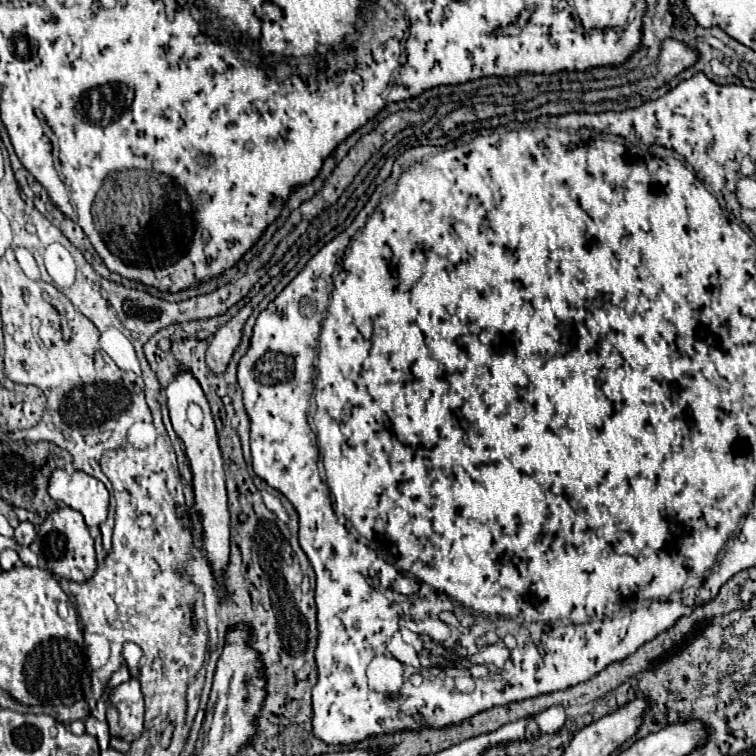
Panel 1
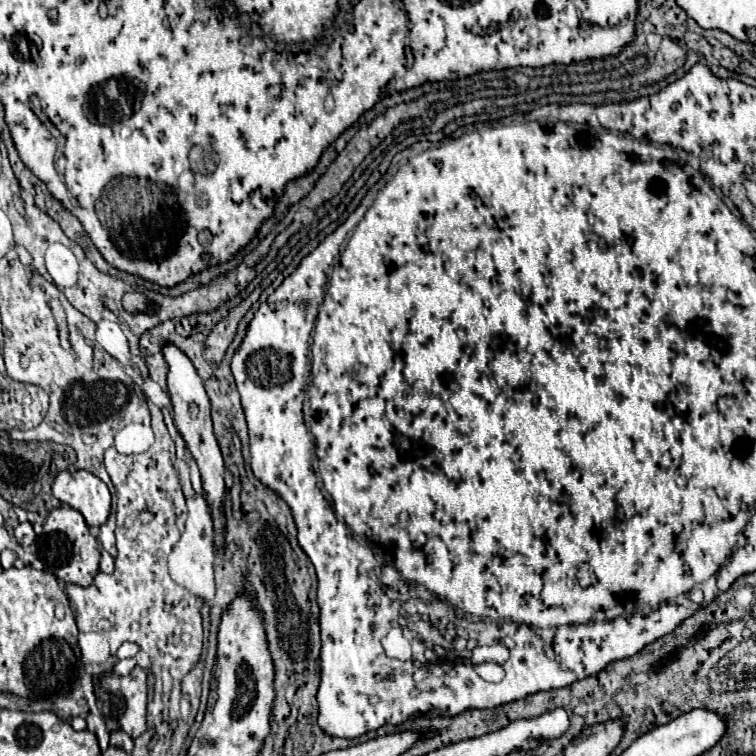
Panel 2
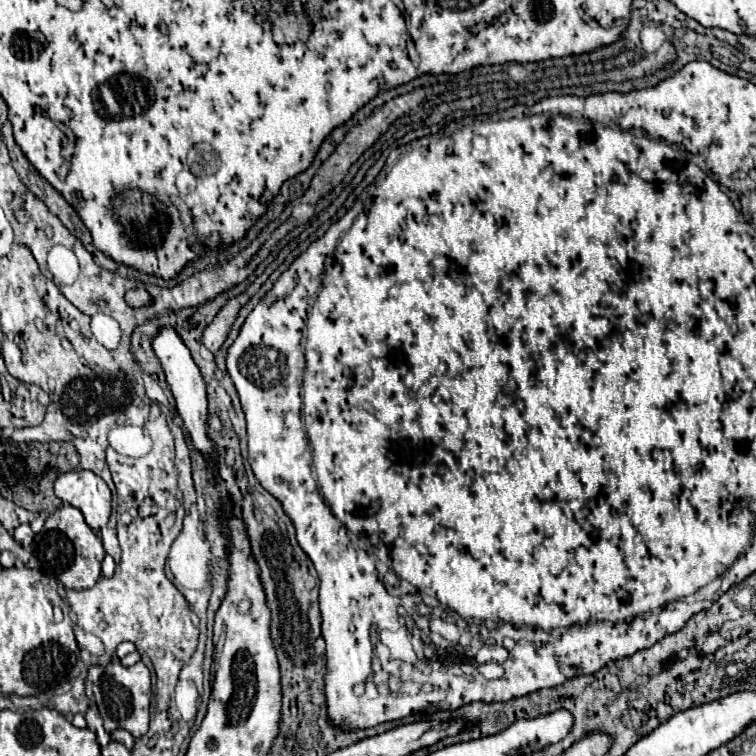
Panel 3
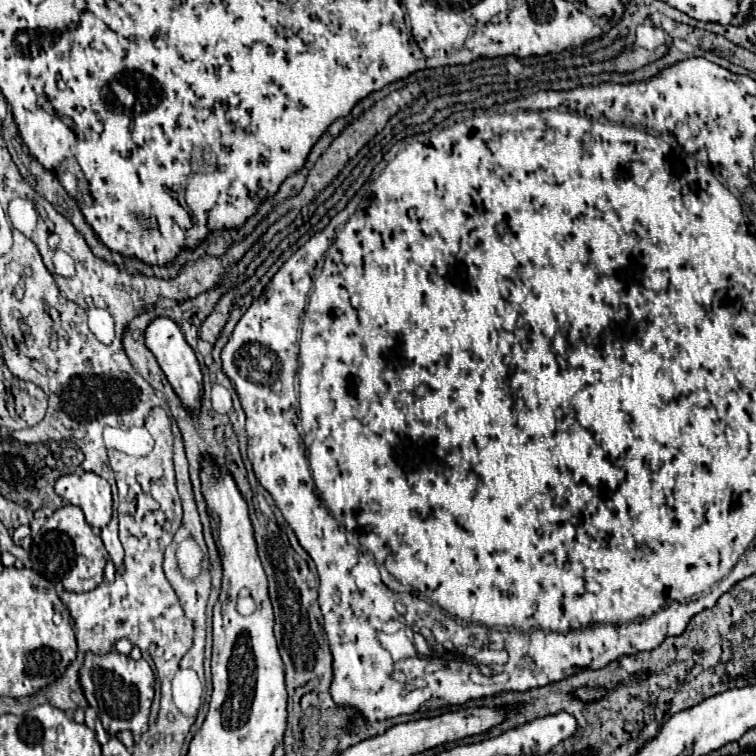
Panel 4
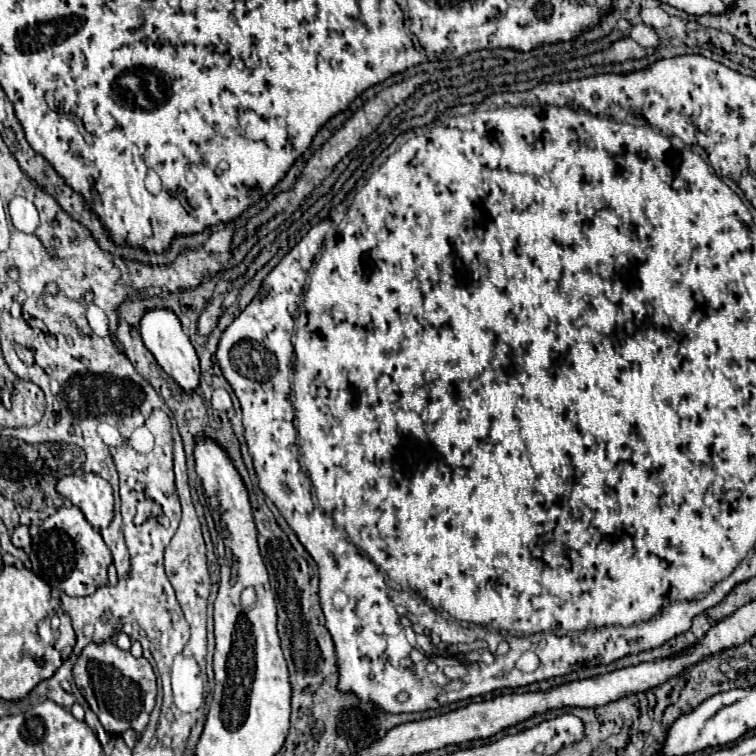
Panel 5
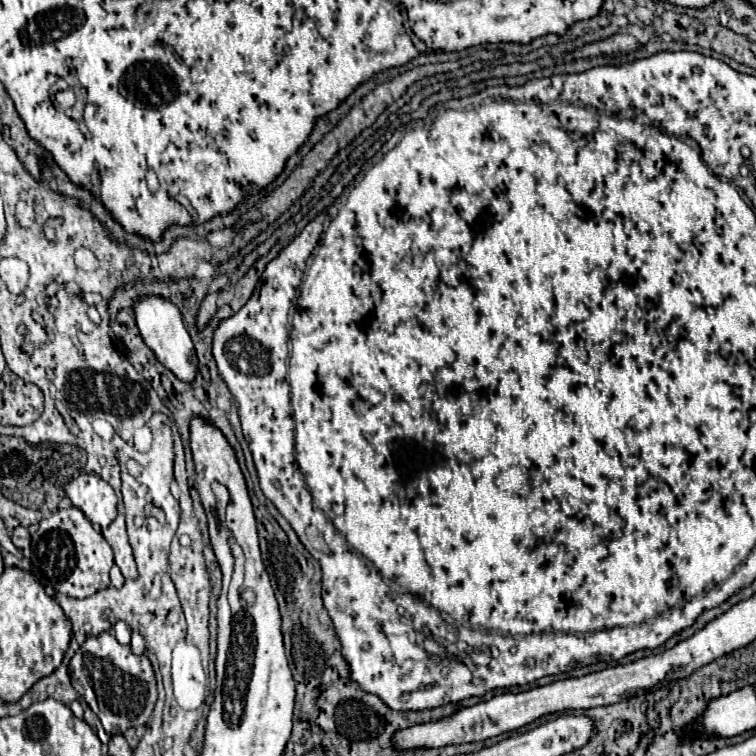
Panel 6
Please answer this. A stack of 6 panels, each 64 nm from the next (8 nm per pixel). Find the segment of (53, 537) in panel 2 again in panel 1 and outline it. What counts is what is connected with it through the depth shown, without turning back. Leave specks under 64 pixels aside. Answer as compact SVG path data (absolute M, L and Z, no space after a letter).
M58 508L52 514L48 514L48 518L44 520L44 524L40 526L38 532L38 540L42 544L42 556L48 564L48 568L66 580L74 580L74 582L88 582L92 578L92 574L96 572L98 564L96 564L96 552L94 552L94 540L88 532L88 526L84 524L84 518L80 512L72 510L72 508Z

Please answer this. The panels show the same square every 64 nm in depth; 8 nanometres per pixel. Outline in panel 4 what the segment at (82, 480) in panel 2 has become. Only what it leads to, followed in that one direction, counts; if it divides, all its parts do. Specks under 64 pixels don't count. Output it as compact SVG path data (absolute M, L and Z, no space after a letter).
M74 472L58 478L56 494L78 506L94 532L100 532L112 518L110 484L94 472Z

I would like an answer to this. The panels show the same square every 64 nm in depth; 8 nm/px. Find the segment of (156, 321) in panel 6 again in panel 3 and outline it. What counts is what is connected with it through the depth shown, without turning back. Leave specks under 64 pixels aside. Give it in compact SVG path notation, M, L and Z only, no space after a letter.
M164 326L158 330L158 334L152 338L152 350L158 356L164 374L166 374L166 382L176 398L176 408L178 408L178 416L182 420L184 430L190 434L192 446L196 450L200 450L202 454L210 454L214 450L208 434L206 434L206 418L208 418L208 400L206 400L206 384L204 378L196 366L196 362L192 360L190 350L186 348L186 344L182 342L182 338L176 334L176 330L172 326Z

